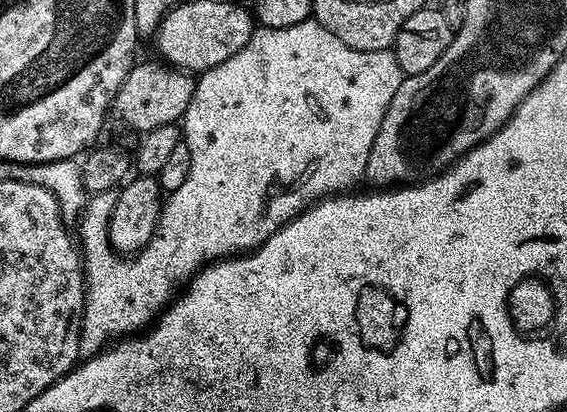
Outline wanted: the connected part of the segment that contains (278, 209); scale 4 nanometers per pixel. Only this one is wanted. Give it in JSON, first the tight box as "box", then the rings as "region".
{"box":[78,20,400,355],"region":[[[313,20],[292,24],[288,28],[255,29],[250,39],[244,44],[244,48],[240,48],[232,56],[228,56],[228,60],[216,64],[211,70],[201,71],[200,77],[194,83],[194,95],[190,97],[186,113],[180,119],[180,138],[190,157],[188,174],[178,188],[165,195],[158,212],[158,223],[154,228],[154,234],[146,241],[146,245],[137,251],[136,256],[123,256],[115,252],[106,237],[106,228],[112,209],[111,199],[106,196],[98,196],[93,199],[94,202],[92,200],[91,204],[85,207],[84,217],[86,216],[86,219],[82,222],[82,242],[80,238],[85,294],[78,335],[79,355],[97,354],[111,340],[117,339],[119,336],[133,335],[135,332],[149,327],[157,319],[163,307],[175,297],[179,287],[189,283],[195,272],[207,265],[208,260],[221,260],[235,252],[253,251],[285,222],[289,222],[295,215],[302,213],[307,206],[317,202],[319,198],[332,196],[353,187],[350,185],[356,180],[359,181],[362,174],[358,171],[356,164],[364,157],[365,147],[371,146],[372,140],[381,129],[380,122],[383,122],[385,117],[384,104],[399,89],[398,78],[400,79],[400,71],[398,65],[394,63],[393,53],[389,49],[357,50],[344,44],[344,40],[340,40],[335,34],[328,32],[328,28],[324,28]]]}

